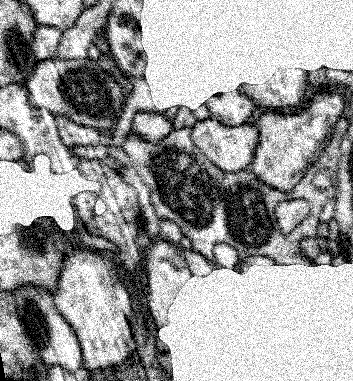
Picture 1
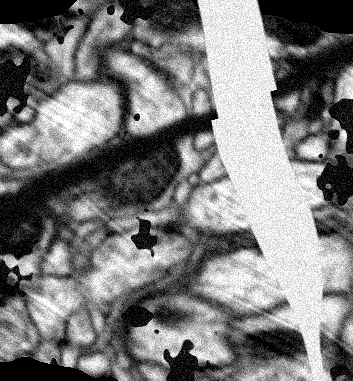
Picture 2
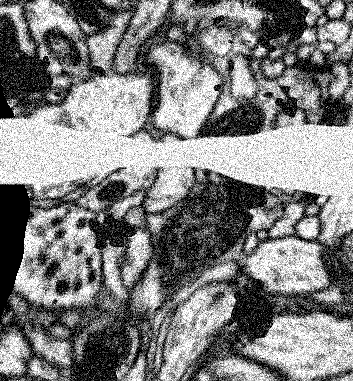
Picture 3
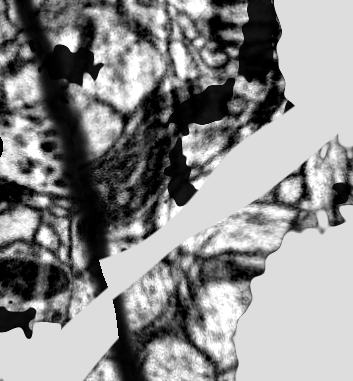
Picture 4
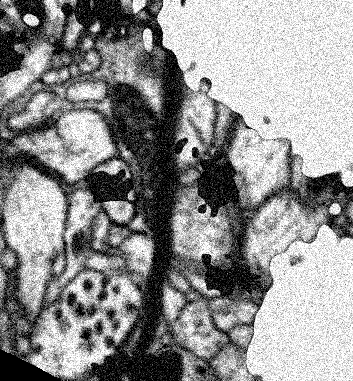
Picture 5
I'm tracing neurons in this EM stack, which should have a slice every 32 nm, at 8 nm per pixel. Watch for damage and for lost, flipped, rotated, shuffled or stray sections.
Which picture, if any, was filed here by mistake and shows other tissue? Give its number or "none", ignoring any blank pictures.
none

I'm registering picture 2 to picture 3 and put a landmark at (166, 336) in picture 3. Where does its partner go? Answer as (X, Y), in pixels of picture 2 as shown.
(97, 247)

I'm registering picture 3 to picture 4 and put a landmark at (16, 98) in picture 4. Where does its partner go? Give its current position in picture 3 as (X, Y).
(41, 194)

